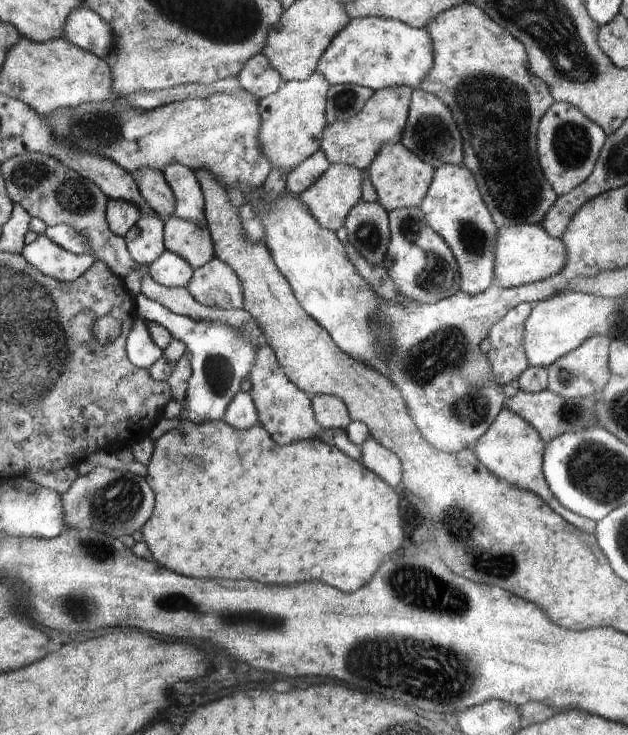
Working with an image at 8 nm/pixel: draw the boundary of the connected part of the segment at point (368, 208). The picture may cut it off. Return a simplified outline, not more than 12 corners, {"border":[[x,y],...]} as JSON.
{"border":[[361,200],[345,221],[349,243],[381,264],[391,240],[389,213]]}

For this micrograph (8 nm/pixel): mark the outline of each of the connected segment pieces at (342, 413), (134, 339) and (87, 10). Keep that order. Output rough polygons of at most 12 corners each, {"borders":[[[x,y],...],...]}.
{"borders":[[[313,395],[322,428],[344,430],[350,420],[344,401]],[[139,315],[129,336],[132,362],[152,368],[165,353]],[[87,3],[68,20],[72,44],[104,59],[118,46],[112,24]]]}

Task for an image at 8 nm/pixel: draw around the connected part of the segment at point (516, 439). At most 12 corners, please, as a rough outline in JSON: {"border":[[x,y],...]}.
{"border":[[504,409],[472,446],[500,480],[530,490],[588,534],[597,521],[564,508],[542,467],[537,429]]}

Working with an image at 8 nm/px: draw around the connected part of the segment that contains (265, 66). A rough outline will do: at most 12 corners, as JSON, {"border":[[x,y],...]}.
{"border":[[262,53],[238,72],[244,91],[259,100],[283,83]]}

